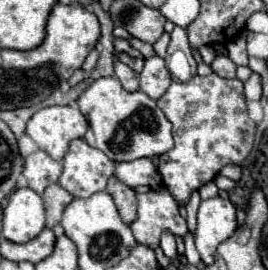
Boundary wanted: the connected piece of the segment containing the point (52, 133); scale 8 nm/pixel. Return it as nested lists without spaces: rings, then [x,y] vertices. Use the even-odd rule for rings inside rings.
[[[49,106],[33,114],[27,122],[27,136],[31,136],[43,152],[61,162],[69,152],[73,138],[83,138],[89,130],[89,122],[71,106]]]

